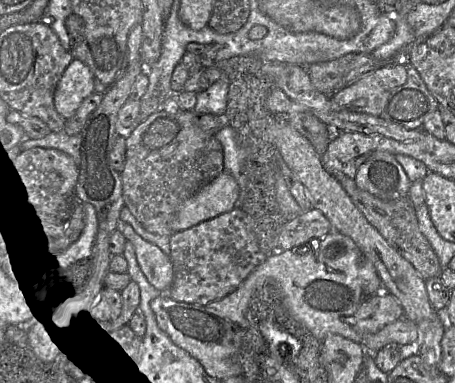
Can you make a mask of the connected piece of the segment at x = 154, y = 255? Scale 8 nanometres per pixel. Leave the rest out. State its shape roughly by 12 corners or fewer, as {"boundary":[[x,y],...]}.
{"boundary":[[122,220],[117,229],[133,243],[148,282],[168,292],[173,282],[170,258],[140,238]]}

